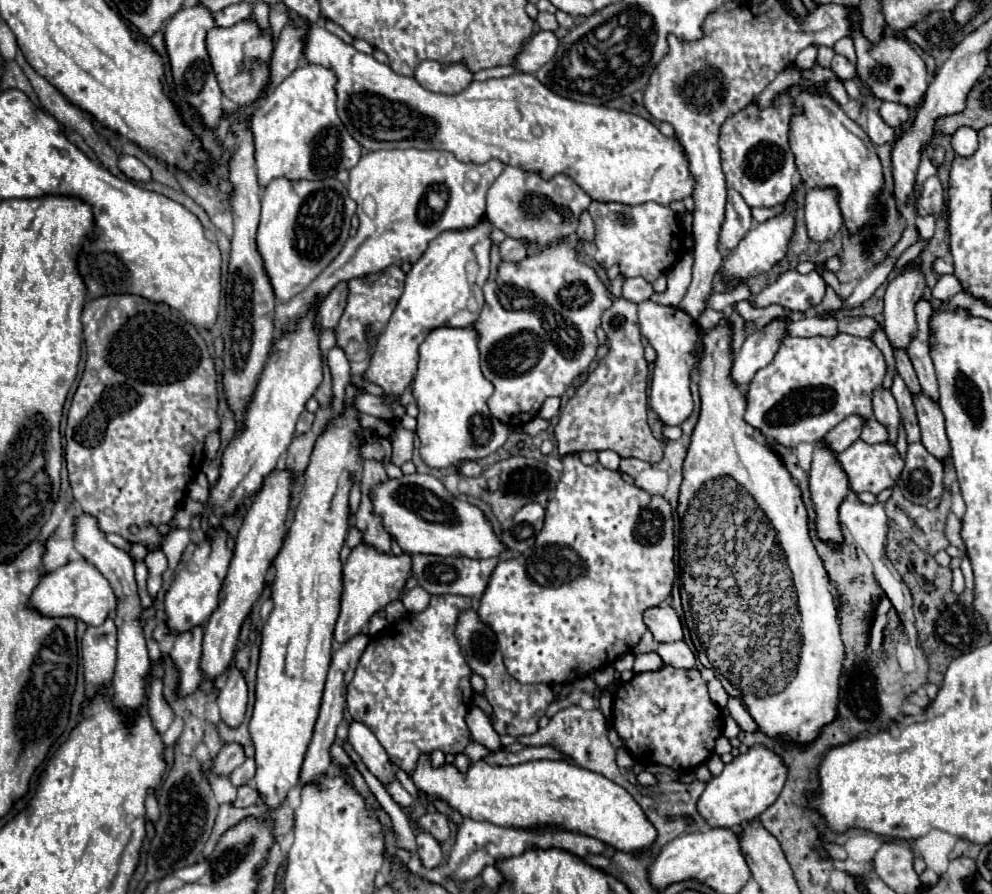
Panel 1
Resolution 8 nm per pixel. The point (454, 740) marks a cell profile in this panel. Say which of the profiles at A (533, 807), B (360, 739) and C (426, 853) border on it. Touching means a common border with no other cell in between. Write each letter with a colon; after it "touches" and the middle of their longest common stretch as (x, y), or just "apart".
A: touches (418, 762)
B: touches (377, 739)
C: apart

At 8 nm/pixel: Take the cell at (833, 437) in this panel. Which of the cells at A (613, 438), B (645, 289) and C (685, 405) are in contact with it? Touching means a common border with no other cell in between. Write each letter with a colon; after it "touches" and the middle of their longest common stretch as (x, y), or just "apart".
A: apart
B: apart
C: apart

